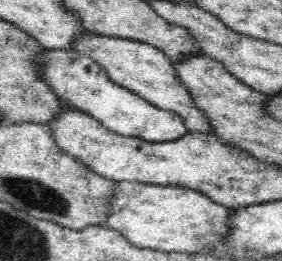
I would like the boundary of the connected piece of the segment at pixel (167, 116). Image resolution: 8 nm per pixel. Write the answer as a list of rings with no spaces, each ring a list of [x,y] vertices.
[[[44,48],[31,58],[41,81],[45,81],[57,99],[95,117],[109,130],[122,136],[133,136],[145,141],[167,142],[185,137],[188,130],[183,119],[173,112],[155,108],[137,93],[117,85],[107,77],[97,61],[73,49]]]

